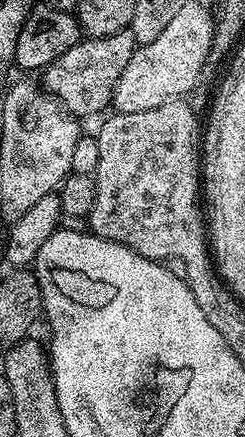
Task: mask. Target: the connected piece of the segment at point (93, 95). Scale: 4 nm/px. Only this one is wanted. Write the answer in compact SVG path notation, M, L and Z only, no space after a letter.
M130 29L112 36L83 37L82 41L68 48L64 56L52 60L52 64L41 75L41 85L75 118L85 120L89 114L101 115L101 110L113 103L116 84L124 68L128 68L128 60L132 60L135 49L136 43Z

